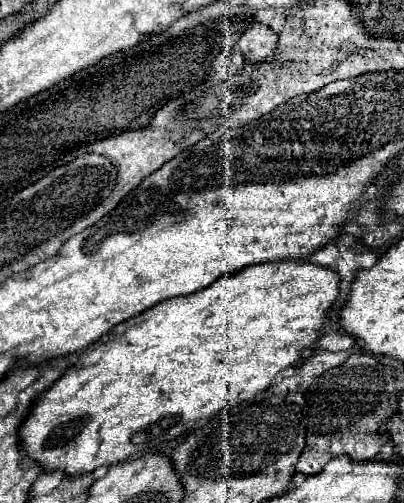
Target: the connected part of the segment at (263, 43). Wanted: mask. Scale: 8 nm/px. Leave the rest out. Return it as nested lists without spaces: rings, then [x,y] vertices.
[[[254,22],[250,26],[250,34],[242,34],[242,38],[238,40],[240,52],[252,64],[260,64],[274,58],[276,44],[278,44],[278,34],[270,26],[264,26],[260,22]]]

